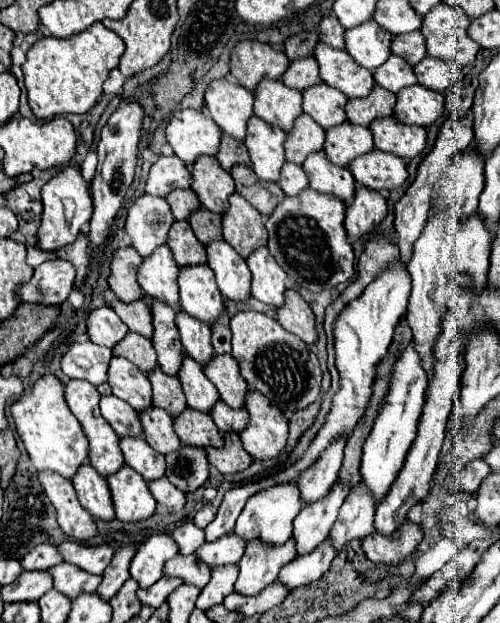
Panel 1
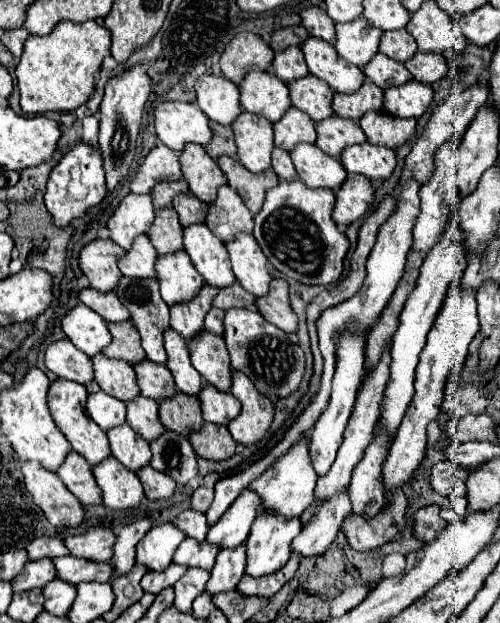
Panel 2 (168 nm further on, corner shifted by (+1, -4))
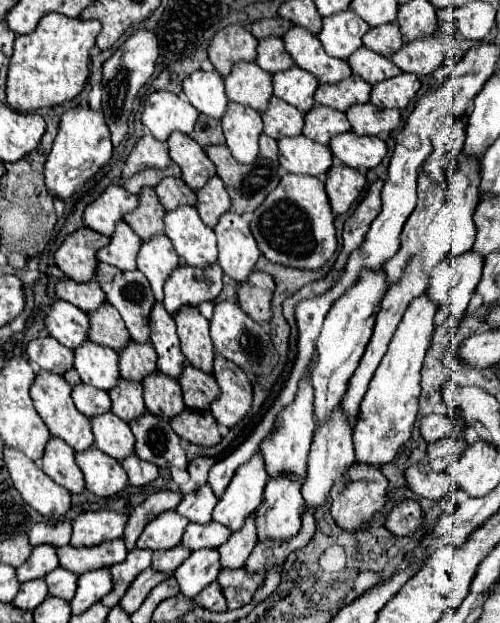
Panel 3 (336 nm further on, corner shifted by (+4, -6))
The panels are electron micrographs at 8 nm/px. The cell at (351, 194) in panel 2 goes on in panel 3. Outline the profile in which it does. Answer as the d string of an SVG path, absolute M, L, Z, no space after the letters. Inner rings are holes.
M343 164L331 166L329 174L325 174L325 188L329 194L333 214L345 214L351 208L351 204L359 198L365 184L365 176L359 170Z

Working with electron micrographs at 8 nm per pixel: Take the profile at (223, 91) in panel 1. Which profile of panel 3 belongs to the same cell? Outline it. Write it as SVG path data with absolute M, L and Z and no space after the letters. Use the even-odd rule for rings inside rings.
M195 70L183 80L183 94L201 112L211 118L221 118L225 114L229 98L225 96L223 78L219 72Z

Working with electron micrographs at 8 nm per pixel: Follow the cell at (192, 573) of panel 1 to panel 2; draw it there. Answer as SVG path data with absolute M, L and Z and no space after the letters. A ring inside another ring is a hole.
M186 538L174 552L174 564L182 564L188 568L202 568L210 572L214 568L214 560L218 554L218 546L210 546L206 540L196 542Z

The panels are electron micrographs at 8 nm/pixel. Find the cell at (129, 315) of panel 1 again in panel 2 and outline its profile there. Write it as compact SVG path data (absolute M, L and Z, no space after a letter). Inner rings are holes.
M86 288L80 292L78 298L82 304L98 312L106 322L128 322L130 320L130 314L126 312L126 308L122 308L122 302L118 300L114 292L100 294L94 288Z

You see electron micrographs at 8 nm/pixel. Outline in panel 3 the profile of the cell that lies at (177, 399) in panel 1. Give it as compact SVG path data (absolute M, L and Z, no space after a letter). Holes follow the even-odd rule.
M129 340L125 348L117 352L117 356L119 356L119 374L123 378L141 382L147 374L157 370L155 350L149 342L139 344L135 340Z

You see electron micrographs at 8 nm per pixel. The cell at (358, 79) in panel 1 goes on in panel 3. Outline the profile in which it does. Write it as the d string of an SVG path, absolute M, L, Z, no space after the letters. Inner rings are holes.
M293 26L287 34L283 34L283 42L293 62L299 68L315 74L321 84L337 84L343 78L351 76L347 60L337 60L329 56L323 50L319 38L303 26Z

